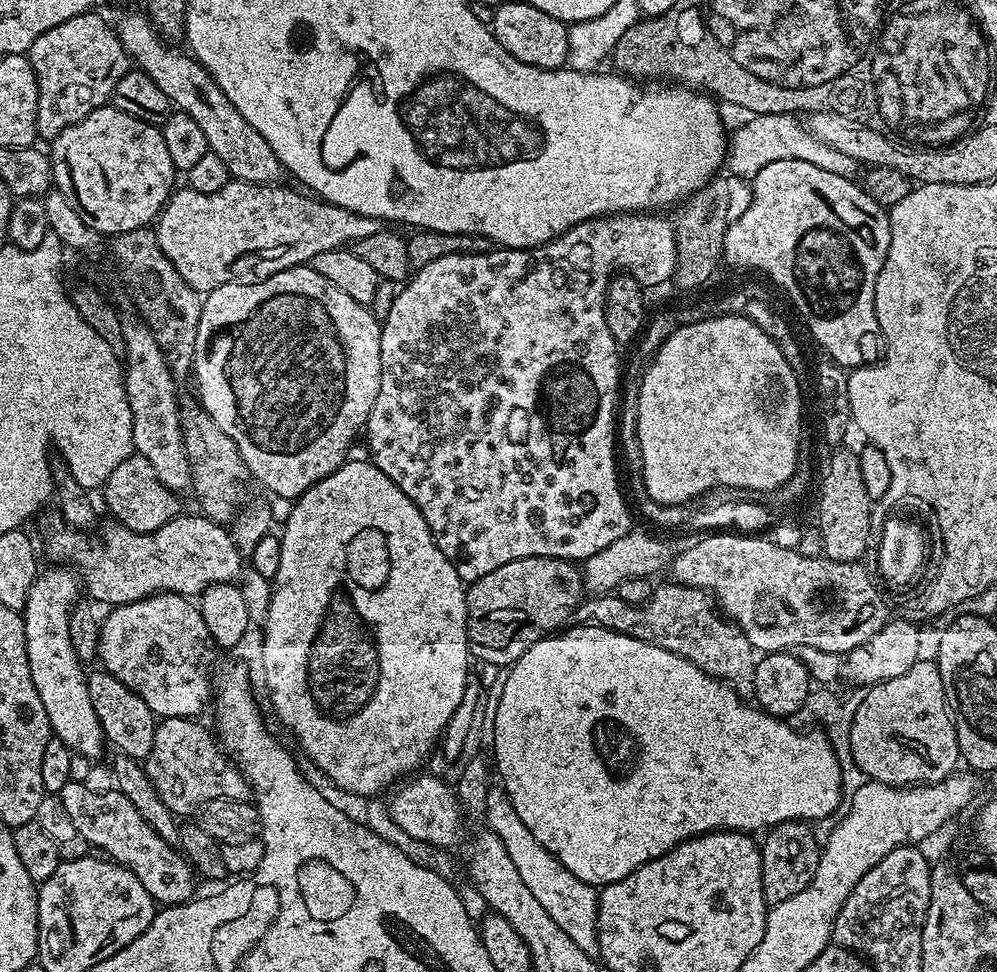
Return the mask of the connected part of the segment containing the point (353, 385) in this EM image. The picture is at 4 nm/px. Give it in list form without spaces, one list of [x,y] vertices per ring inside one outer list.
[[[311,266],[287,268],[276,272],[273,276],[265,276],[255,282],[233,282],[219,284],[212,292],[203,297],[202,318],[198,322],[198,338],[194,346],[194,362],[192,371],[196,388],[200,391],[198,402],[222,426],[222,431],[234,438],[234,446],[238,446],[238,454],[248,467],[248,475],[253,481],[257,480],[268,492],[273,492],[276,498],[284,502],[295,501],[310,486],[322,482],[334,470],[338,470],[349,459],[348,451],[356,440],[356,435],[361,435],[362,429],[368,423],[370,410],[374,410],[374,398],[378,398],[380,385],[380,326],[378,316],[372,313],[371,307],[354,302],[350,294],[338,290],[334,282],[322,278],[318,270]]]

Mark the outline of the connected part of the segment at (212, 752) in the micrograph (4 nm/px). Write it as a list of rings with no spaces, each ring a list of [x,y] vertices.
[[[186,716],[163,717],[156,726],[154,746],[150,746],[150,754],[142,762],[154,790],[158,790],[158,798],[180,818],[199,813],[215,799],[247,801],[250,796],[248,779],[221,748],[219,739],[200,722]]]

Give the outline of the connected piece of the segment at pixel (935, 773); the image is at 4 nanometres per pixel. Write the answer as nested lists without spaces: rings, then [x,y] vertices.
[[[932,658],[919,659],[906,674],[901,674],[898,678],[871,685],[866,698],[858,706],[851,724],[846,729],[846,735],[848,744],[852,747],[851,763],[857,766],[869,781],[889,784],[895,788],[942,782],[957,771],[962,760],[956,722],[948,707],[948,696],[944,693],[940,667]]]

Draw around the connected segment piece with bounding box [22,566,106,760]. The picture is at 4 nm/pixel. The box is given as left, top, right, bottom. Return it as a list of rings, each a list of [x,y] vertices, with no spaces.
[[[41,567],[36,574],[34,586],[30,588],[30,598],[26,600],[23,610],[24,629],[26,630],[26,658],[30,662],[30,678],[34,678],[34,690],[38,690],[38,698],[42,698],[42,706],[46,709],[46,718],[50,718],[50,726],[55,739],[66,742],[66,746],[77,757],[85,756],[88,760],[96,760],[106,749],[104,731],[98,722],[98,714],[94,714],[94,705],[90,702],[90,690],[85,665],[80,663],[70,642],[70,618],[82,596],[82,580],[71,567]]]

